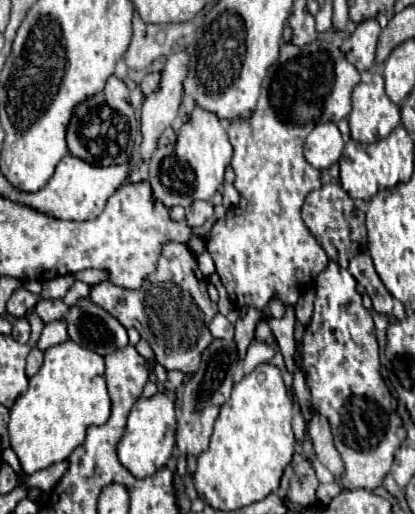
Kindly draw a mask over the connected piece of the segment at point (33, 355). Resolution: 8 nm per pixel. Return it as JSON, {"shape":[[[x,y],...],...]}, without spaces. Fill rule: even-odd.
{"shape":[[[32,348],[32,352],[30,352],[30,354],[28,354],[28,358],[26,358],[26,376],[28,376],[28,378],[32,378],[32,376],[40,370],[42,362],[44,362],[42,352],[40,352],[38,348]]]}

